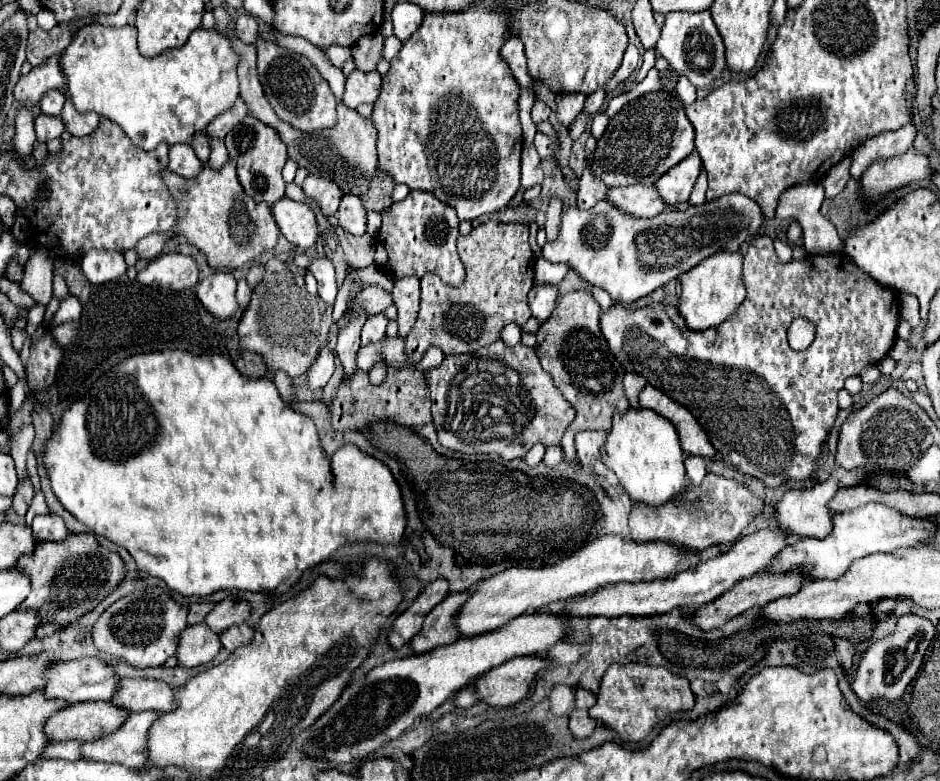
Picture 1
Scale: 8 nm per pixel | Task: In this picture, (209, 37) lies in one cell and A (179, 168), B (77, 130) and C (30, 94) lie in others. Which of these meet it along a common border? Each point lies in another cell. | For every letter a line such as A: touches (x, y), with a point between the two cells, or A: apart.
A: touches (178, 143)
B: touches (81, 111)
C: touches (61, 72)

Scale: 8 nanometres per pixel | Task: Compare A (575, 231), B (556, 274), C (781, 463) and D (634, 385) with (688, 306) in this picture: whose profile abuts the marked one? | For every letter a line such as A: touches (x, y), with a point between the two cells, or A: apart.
A: touches (707, 257)
B: apart
C: touches (728, 316)
D: apart

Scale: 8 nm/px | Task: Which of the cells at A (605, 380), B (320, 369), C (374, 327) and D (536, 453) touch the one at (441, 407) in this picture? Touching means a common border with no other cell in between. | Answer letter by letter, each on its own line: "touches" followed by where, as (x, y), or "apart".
A: touches (558, 389)
B: apart
C: apart
D: touches (532, 446)

